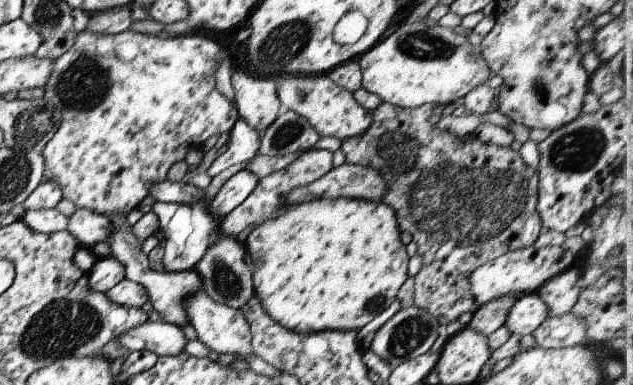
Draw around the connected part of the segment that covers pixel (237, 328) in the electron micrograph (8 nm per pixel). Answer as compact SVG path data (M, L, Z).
M203 290L190 295L184 301L184 311L188 323L196 332L196 338L211 352L221 355L233 355L237 359L245 359L252 354L250 345L251 333L249 325L240 310L214 303Z

